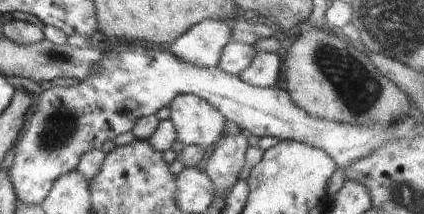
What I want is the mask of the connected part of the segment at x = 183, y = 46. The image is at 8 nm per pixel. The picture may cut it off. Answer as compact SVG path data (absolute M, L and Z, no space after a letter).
M205 20L168 45L167 52L197 68L219 65L223 48L231 42L232 20Z

